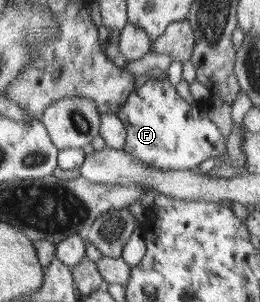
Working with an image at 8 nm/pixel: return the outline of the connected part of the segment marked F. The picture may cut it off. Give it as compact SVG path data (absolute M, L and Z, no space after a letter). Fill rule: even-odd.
M141 79L134 89L128 94L123 106L115 113L122 122L125 129L125 142L121 147L128 155L137 159L139 163L145 163L147 167L154 169L178 169L192 170L208 157L216 157L216 161L225 152L225 140L218 128L208 120L206 110L210 104L210 99L192 105L188 104L182 97L178 96L168 80Z

